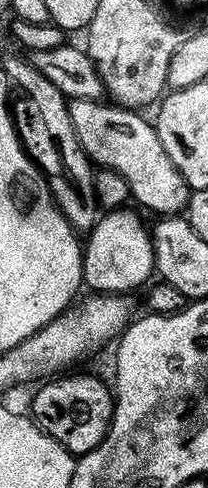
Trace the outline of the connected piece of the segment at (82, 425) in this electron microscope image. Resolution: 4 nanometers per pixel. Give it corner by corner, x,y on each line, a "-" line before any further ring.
62,374
57,378
47,379
41,386
35,387
29,415
42,431
47,432
56,442
60,442
60,446
64,446
71,456
77,458
98,448
100,442
105,440
110,424
114,421
115,393
111,385
107,381
106,385
98,376
70,375
72,374

